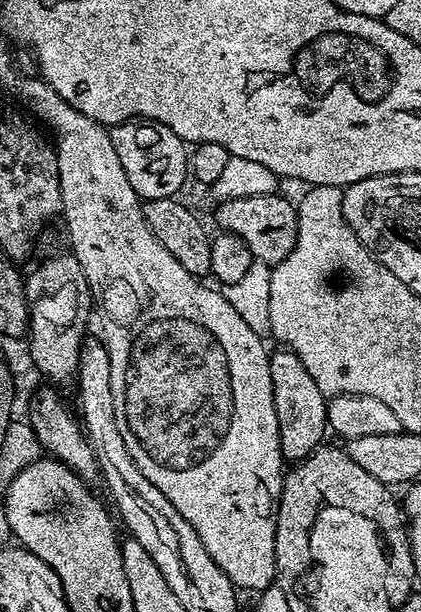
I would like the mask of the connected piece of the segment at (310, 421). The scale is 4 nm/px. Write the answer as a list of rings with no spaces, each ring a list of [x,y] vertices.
[[[281,348],[270,355],[270,378],[273,381],[273,406],[277,414],[279,445],[282,446],[284,459],[289,462],[304,460],[322,445],[324,434],[327,434],[327,397],[318,389],[301,360],[292,352]]]

